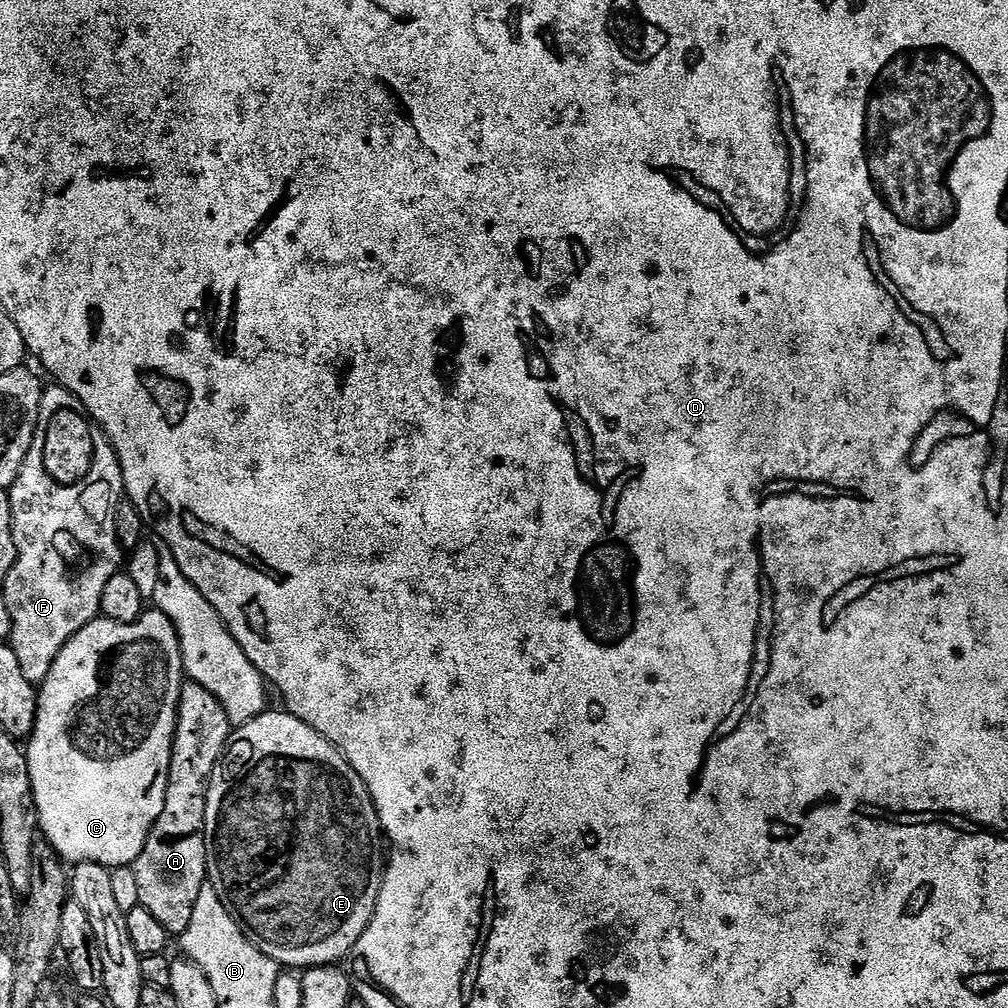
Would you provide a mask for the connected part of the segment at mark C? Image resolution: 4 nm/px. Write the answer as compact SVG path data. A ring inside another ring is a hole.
M155 610L145 611L132 624L119 624L113 620L97 618L90 621L85 628L78 630L66 646L54 658L54 666L50 666L50 674L46 674L44 683L39 685L36 697L36 721L34 730L26 741L28 765L30 766L30 782L36 799L36 809L40 815L40 832L43 839L52 843L54 850L69 865L101 864L109 870L126 868L135 865L136 859L142 854L144 843L152 832L156 819L166 806L166 790L170 774L170 758L172 743L176 733L176 711L180 701L180 687L186 683L184 663L180 653L180 639L166 614Z

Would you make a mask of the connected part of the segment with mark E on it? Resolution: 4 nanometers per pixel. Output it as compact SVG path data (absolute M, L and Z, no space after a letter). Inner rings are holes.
M266 710L258 718L239 725L224 749L224 758L215 776L208 786L208 805L206 806L206 846L208 847L208 879L207 883L222 898L222 906L238 922L244 937L254 947L262 950L269 958L281 966L292 970L307 970L321 966L332 966L340 959L347 957L358 942L358 938L366 931L376 913L376 903L380 897L380 887L386 871L386 840L382 835L380 819L376 813L374 802L368 793L368 787L362 778L346 762L337 748L326 738L319 736L313 728L306 726L298 718L294 718L287 710L272 712Z

